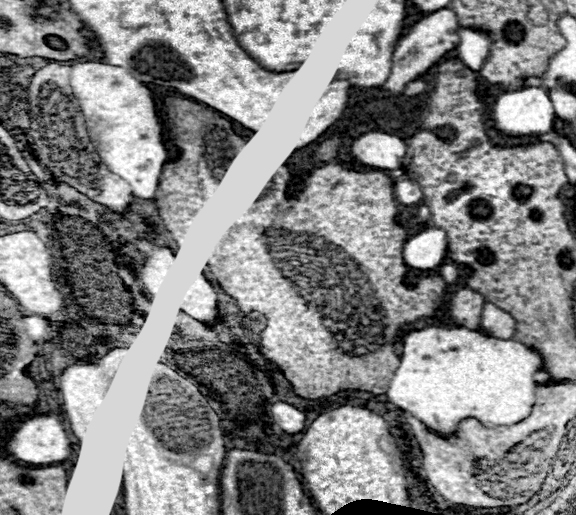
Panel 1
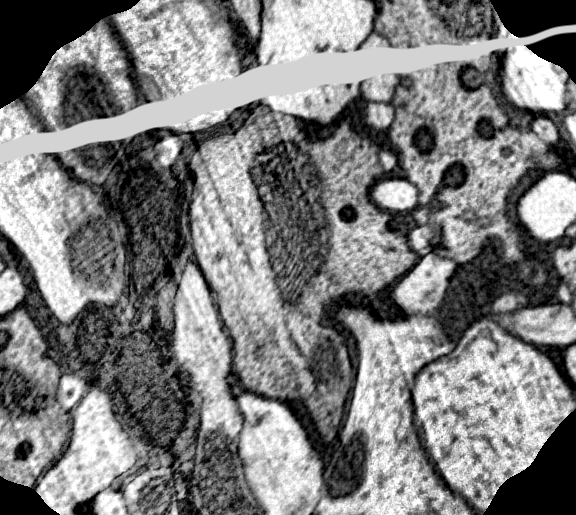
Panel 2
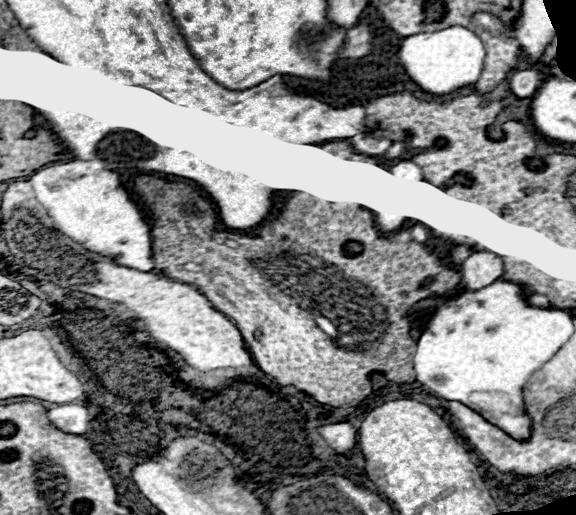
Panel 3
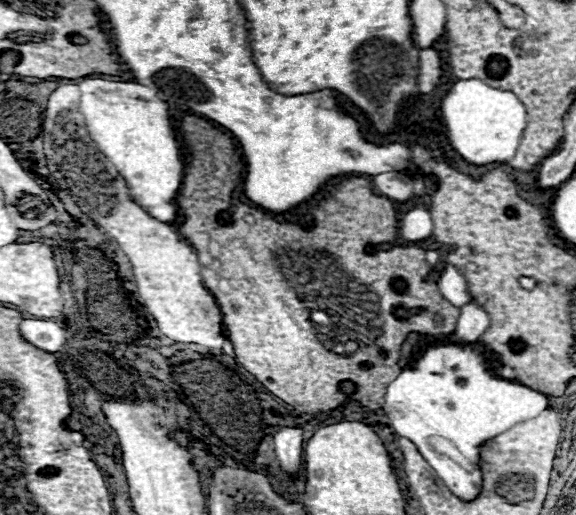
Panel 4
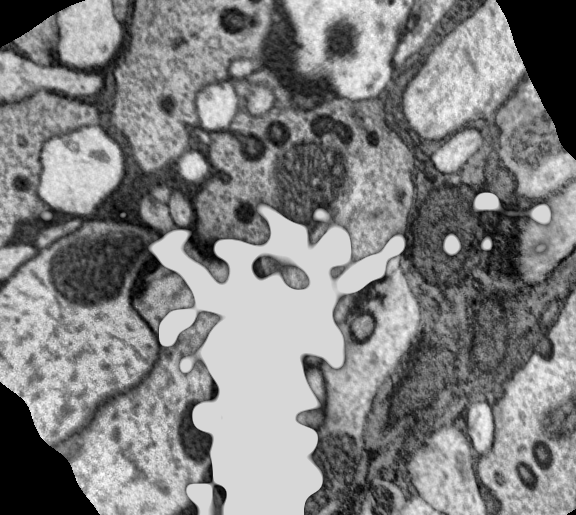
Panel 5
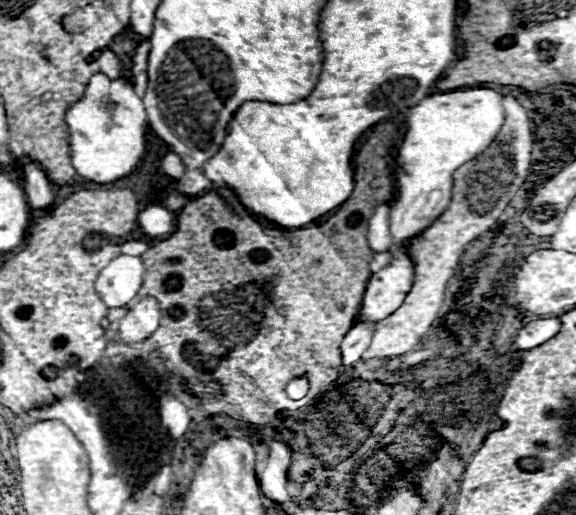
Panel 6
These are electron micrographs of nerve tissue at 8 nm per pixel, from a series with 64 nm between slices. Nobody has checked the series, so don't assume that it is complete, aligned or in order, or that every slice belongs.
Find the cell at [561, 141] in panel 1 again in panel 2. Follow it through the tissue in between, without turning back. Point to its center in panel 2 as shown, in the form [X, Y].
[545, 129]

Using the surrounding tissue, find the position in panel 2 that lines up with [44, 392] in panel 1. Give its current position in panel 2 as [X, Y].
[37, 329]

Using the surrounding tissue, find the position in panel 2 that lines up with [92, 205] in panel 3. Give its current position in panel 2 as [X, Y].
[282, 468]

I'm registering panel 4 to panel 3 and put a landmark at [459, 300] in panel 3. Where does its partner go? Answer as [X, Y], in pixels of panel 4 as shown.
[445, 341]

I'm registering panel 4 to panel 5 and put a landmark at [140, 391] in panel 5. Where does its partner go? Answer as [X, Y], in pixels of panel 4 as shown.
[245, 59]

